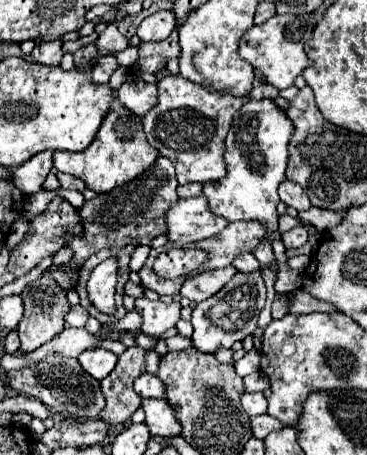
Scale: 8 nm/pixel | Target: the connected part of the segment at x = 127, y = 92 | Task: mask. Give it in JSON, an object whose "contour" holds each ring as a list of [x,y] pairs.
{"contour":[[[128,77],[124,85],[116,91],[118,101],[128,107],[138,117],[144,117],[158,103],[158,87],[154,83],[146,83],[144,79]]]}

